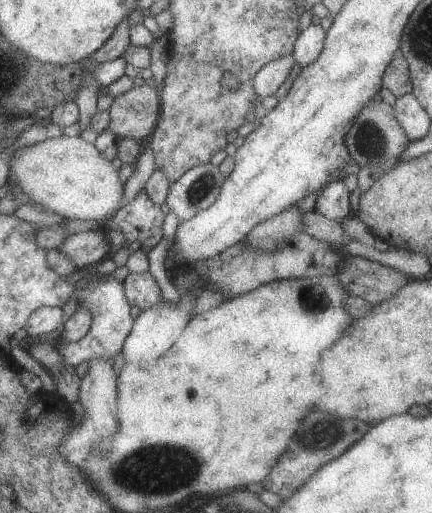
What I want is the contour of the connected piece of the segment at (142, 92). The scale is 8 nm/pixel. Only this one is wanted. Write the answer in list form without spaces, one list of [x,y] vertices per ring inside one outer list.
[[[135,86],[120,94],[111,109],[111,128],[123,139],[146,139],[155,133],[163,112],[161,86]]]

